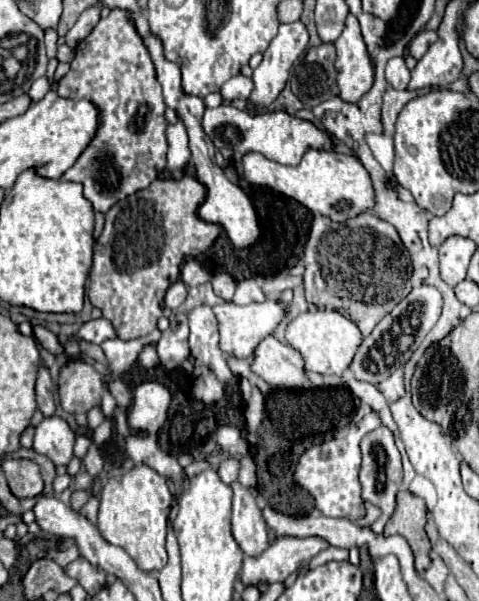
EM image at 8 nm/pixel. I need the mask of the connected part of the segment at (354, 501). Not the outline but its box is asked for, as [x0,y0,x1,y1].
[293,413,381,521]

